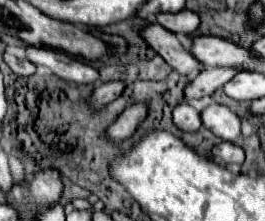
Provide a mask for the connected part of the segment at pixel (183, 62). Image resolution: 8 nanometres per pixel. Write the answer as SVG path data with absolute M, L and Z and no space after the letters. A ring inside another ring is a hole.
M149 23L139 33L145 39L145 43L155 53L159 53L175 71L179 71L183 75L189 75L199 65L199 61L179 43L175 33L167 31L159 23Z

